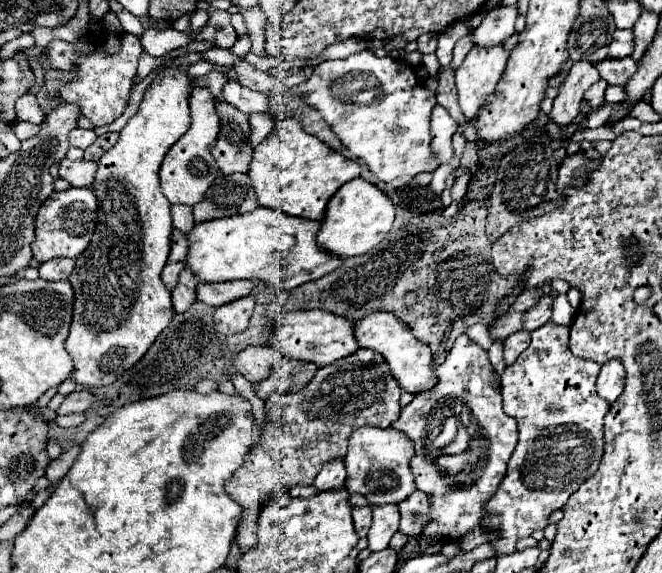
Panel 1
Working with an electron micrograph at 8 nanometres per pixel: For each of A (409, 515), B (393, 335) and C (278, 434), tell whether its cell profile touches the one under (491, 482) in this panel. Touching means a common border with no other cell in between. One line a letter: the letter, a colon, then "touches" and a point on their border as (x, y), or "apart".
A: touches (429, 505)
B: touches (433, 386)
C: touches (397, 418)

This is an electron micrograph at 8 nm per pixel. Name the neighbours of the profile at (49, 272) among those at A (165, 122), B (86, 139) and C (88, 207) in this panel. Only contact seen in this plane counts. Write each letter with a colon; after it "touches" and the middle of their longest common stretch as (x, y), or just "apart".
A: touches (72, 269)
B: apart
C: touches (57, 258)

